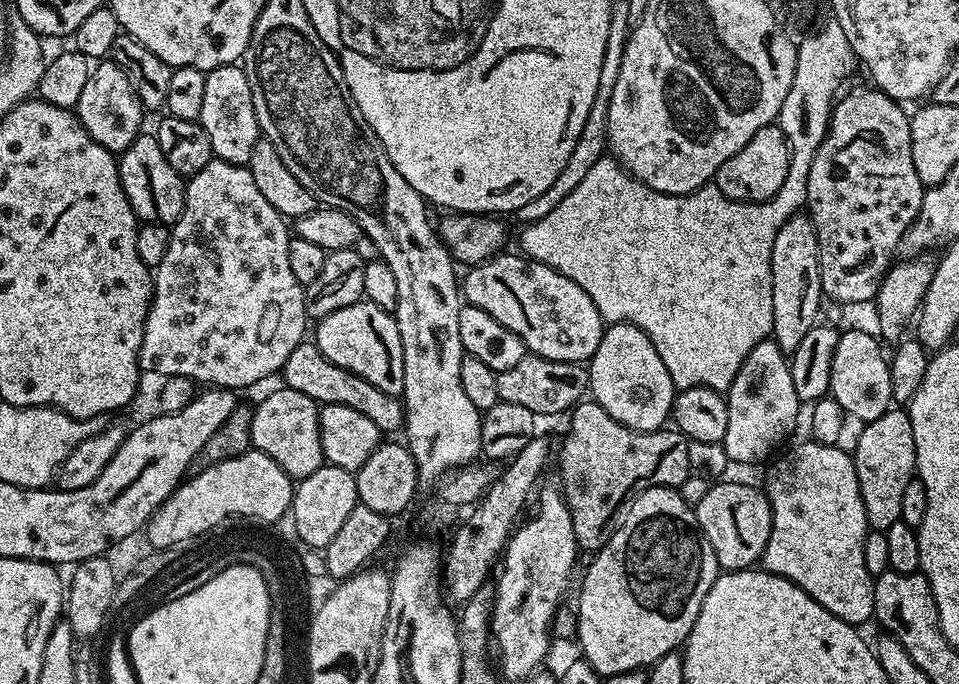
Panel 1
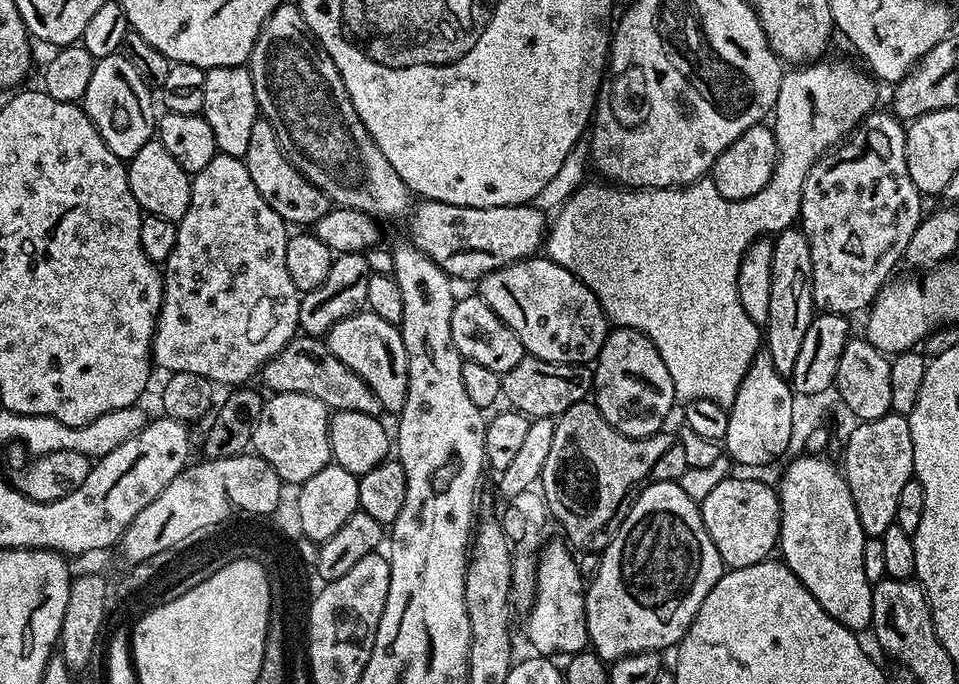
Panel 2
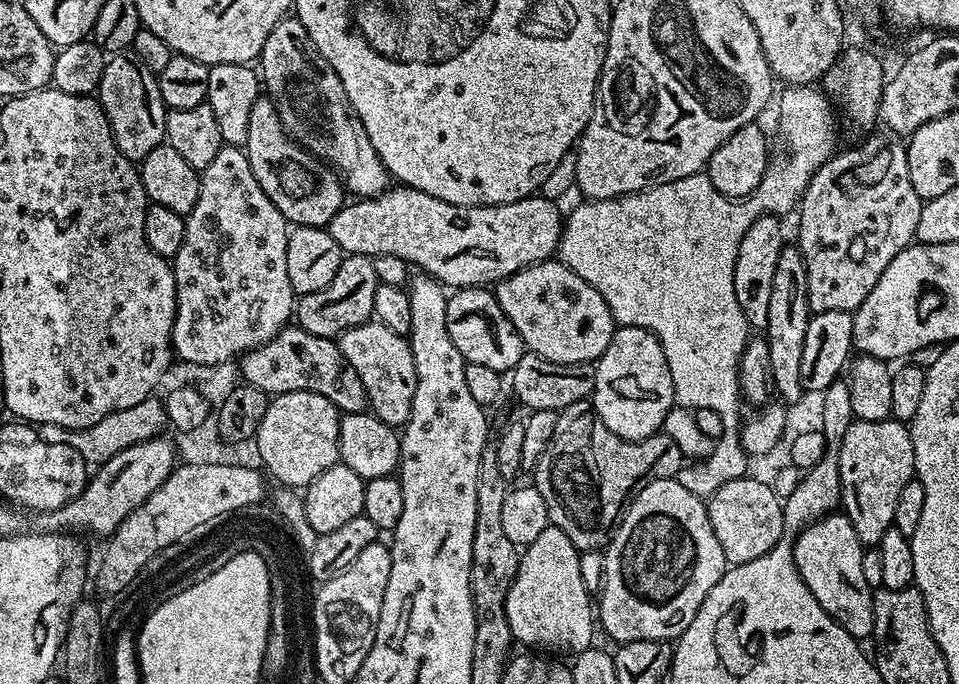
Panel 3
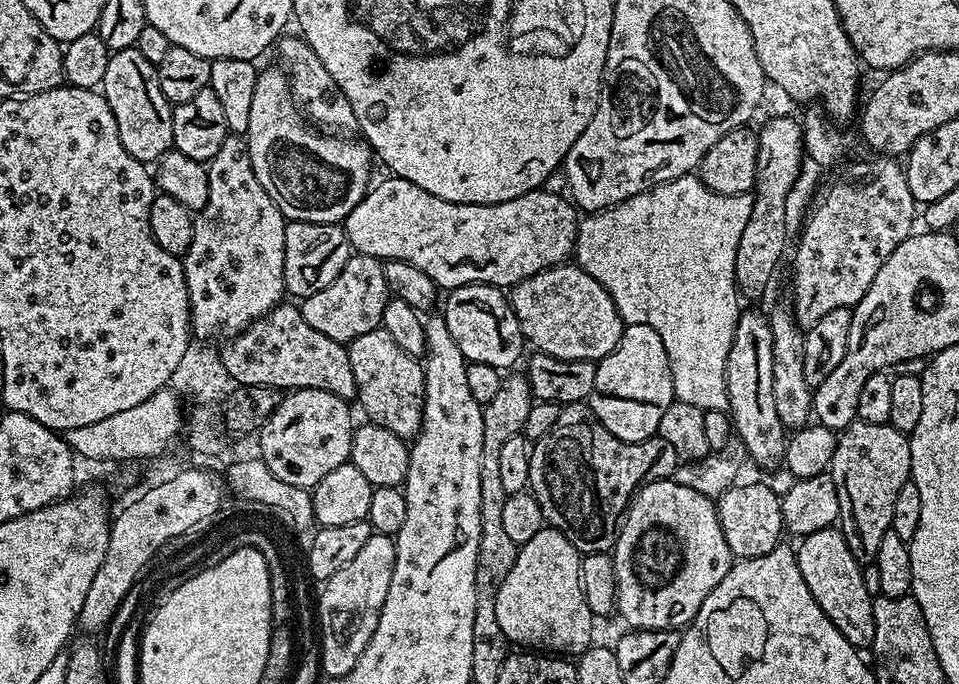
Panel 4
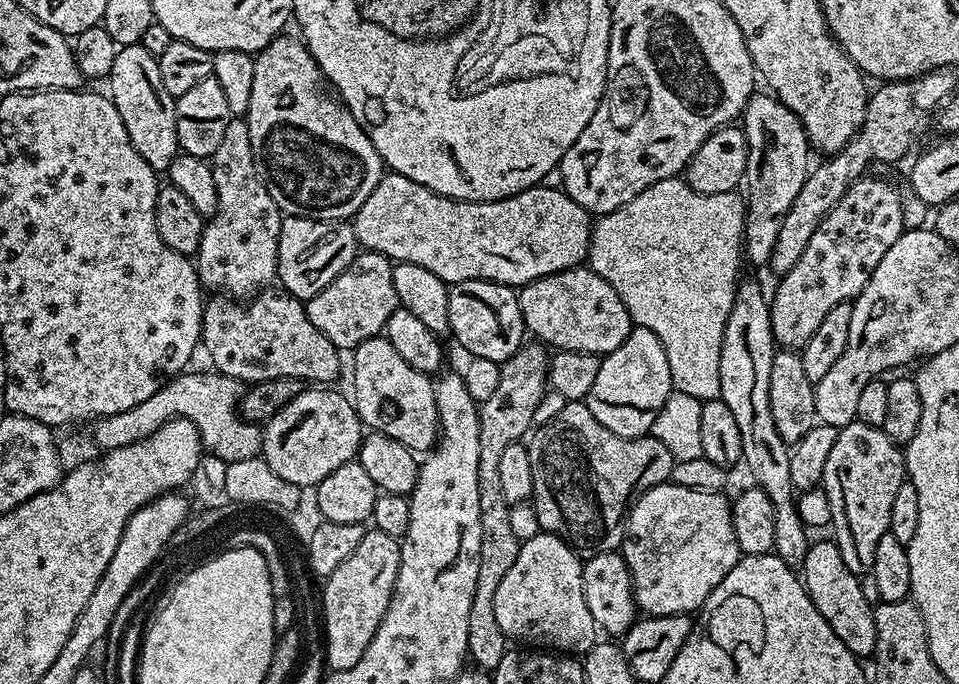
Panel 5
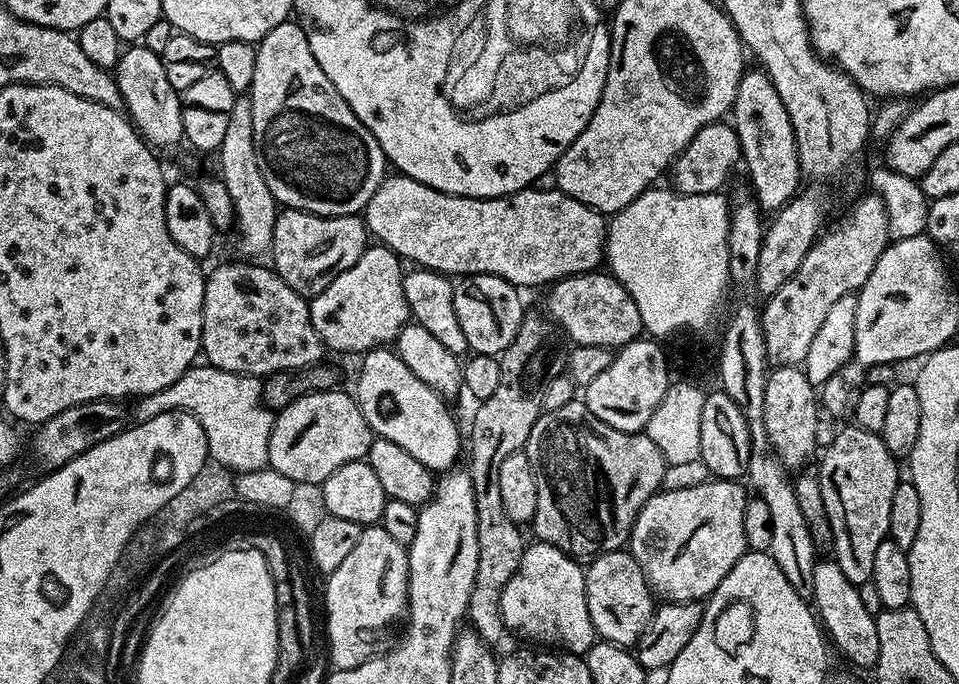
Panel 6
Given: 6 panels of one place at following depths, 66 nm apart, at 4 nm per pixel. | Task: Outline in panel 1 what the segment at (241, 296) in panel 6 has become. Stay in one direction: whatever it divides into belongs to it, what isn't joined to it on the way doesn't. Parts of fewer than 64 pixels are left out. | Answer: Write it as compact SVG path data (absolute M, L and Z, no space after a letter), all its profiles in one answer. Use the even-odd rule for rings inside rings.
M301 342L296 347L294 354L286 358L282 369L283 376L283 383L287 387L298 390L298 394L306 394L311 400L315 400L317 405L350 406L350 410L366 414L366 418L370 418L370 422L374 422L374 426L378 426L381 433L399 433L404 427L404 405L400 396L386 394L378 390L378 386L370 386L366 378L345 368L334 366L334 362L330 362L330 358L326 358L326 354L318 350L315 342Z

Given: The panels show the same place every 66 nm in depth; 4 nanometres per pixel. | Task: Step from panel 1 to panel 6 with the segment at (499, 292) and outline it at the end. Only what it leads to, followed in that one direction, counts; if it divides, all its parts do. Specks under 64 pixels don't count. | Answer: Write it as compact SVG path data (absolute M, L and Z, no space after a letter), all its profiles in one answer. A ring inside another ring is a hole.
M597 270L567 276L566 279L557 280L547 292L547 315L559 324L575 345L596 345L616 350L643 333L644 323L638 306L611 273Z

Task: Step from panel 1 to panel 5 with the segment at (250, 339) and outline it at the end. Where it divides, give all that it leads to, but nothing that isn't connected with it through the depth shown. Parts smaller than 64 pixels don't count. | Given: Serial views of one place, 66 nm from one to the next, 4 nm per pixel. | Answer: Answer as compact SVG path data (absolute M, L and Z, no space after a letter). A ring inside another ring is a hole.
M233 118L230 126L226 126L222 142L218 150L214 150L210 163L214 174L214 186L218 186L218 210L207 217L204 225L202 242L194 257L196 273L200 276L201 285L205 289L217 288L220 291L217 293L220 294L236 294L232 292L255 294L267 289L277 279L278 234L282 213L274 198L270 198L270 190L266 190L256 169L254 146L250 146L247 119Z

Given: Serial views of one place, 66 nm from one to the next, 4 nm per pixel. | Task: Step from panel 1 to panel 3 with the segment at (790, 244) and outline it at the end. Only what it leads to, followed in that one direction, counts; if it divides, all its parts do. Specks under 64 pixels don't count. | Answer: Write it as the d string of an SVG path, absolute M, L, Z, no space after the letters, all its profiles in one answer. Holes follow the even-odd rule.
M785 246L778 257L771 287L769 324L766 339L770 346L770 374L775 391L785 405L798 401L804 391L802 382L802 342L806 342L806 326L810 319L806 294L806 262L799 247Z

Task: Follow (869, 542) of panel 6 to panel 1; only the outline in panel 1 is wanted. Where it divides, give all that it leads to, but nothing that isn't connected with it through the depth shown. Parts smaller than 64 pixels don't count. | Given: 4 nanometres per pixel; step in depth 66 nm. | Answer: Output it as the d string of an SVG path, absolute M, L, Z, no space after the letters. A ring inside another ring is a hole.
M896 406L882 414L882 418L867 421L851 458L858 474L869 529L883 530L894 526L894 522L901 519L902 494L906 494L906 486L916 476L914 426L910 426L907 411Z

